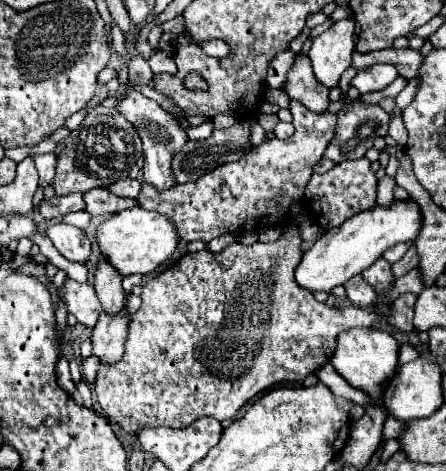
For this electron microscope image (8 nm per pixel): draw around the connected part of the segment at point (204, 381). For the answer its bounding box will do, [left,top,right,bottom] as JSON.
[93,208,389,434]

